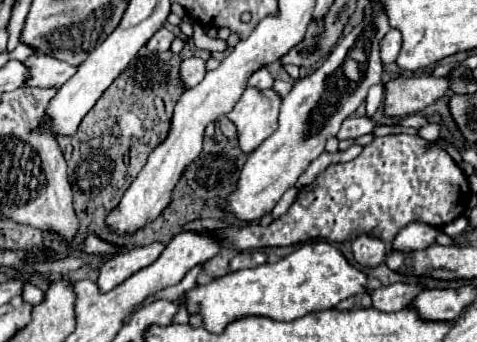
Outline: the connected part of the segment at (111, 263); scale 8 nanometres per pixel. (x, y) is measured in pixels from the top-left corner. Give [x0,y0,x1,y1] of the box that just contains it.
[98,242,166,292]

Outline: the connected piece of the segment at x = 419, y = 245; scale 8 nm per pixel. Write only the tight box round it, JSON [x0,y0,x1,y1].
[390,222,436,252]

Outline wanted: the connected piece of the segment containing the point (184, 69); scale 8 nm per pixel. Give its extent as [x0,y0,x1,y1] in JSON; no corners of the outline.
[180,58,206,88]

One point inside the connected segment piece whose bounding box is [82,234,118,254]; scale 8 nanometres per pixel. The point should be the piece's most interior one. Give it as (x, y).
(94, 245)

